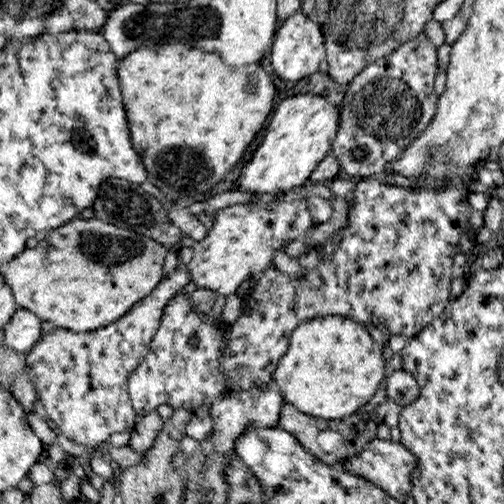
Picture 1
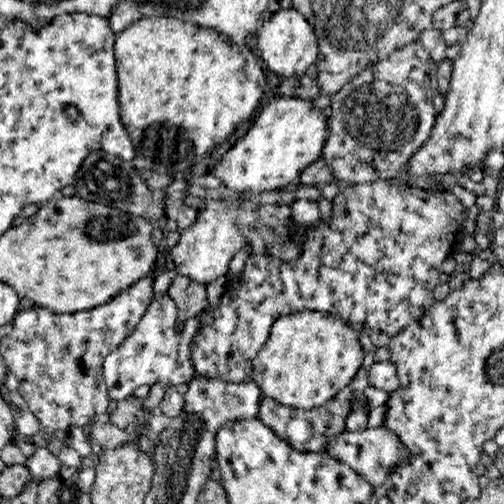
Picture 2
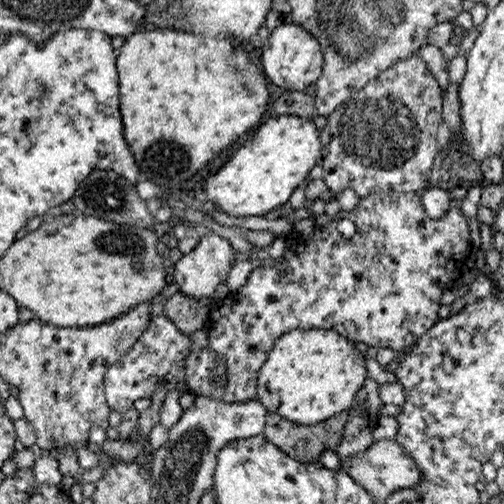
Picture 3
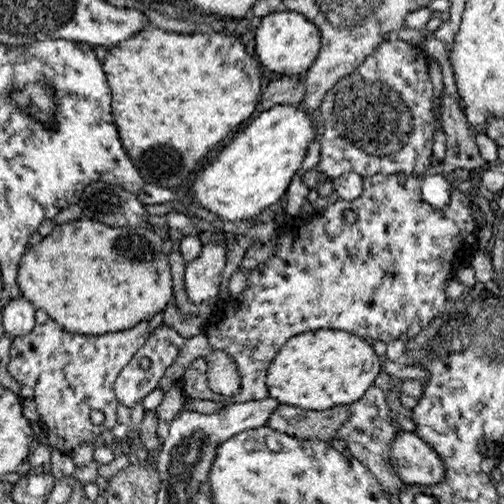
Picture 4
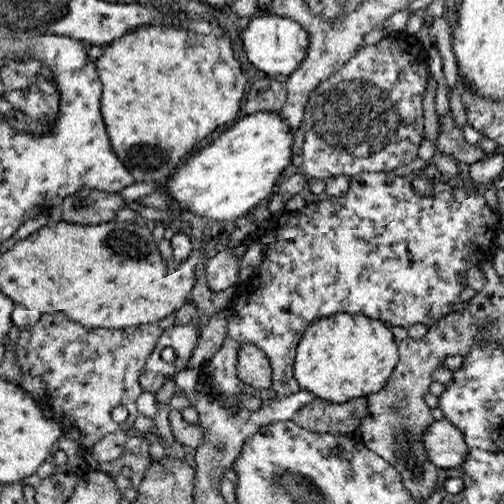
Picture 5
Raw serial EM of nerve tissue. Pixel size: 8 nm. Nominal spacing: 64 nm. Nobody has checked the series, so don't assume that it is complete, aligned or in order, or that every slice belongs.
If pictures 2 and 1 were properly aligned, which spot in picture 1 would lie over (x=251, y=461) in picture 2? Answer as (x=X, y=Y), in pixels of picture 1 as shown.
(x=282, y=474)

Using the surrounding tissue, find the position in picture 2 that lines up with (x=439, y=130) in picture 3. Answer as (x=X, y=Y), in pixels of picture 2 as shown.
(x=436, y=113)

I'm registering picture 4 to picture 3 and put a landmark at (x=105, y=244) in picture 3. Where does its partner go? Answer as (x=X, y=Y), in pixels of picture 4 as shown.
(x=114, y=250)

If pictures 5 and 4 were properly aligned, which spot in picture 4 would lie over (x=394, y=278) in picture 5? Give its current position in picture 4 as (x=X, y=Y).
(x=377, y=292)

